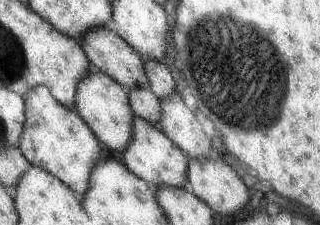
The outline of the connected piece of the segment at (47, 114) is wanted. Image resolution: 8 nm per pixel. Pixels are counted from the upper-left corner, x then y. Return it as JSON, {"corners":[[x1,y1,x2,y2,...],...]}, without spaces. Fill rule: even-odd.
{"corners":[[44,84,31,87,21,96,25,104,25,121,17,148,29,165,44,168,72,191,83,195,89,185,90,170,106,153,102,143,77,111,60,103]]}

